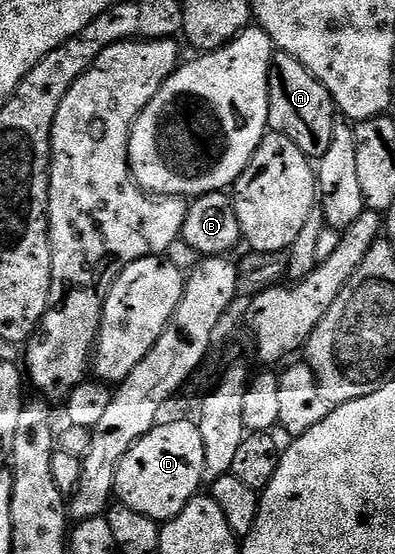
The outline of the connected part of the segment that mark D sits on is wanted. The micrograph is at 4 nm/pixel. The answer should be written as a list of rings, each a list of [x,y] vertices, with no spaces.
[[[179,419],[176,423],[160,422],[155,428],[143,435],[125,453],[125,457],[115,468],[115,490],[118,502],[124,507],[133,509],[145,517],[156,521],[166,521],[177,517],[181,509],[189,505],[189,501],[200,494],[202,483],[205,483],[207,461],[205,457],[205,441],[201,435],[198,422]]]

